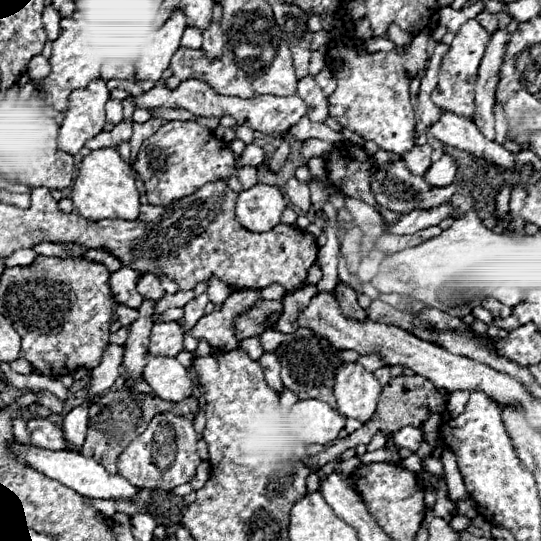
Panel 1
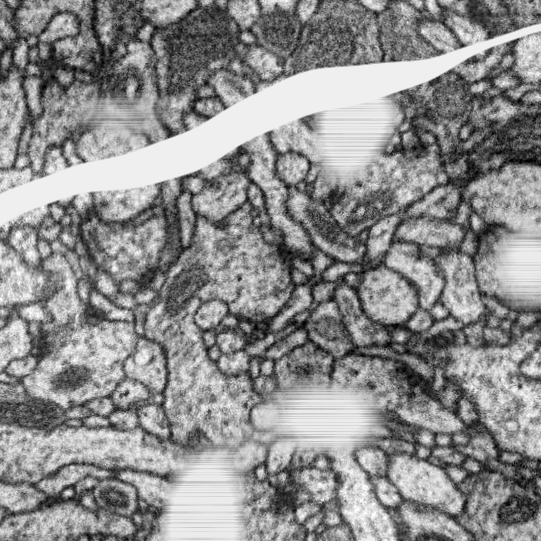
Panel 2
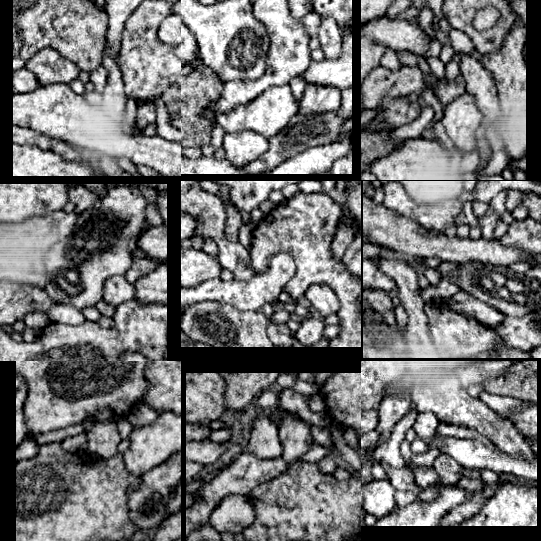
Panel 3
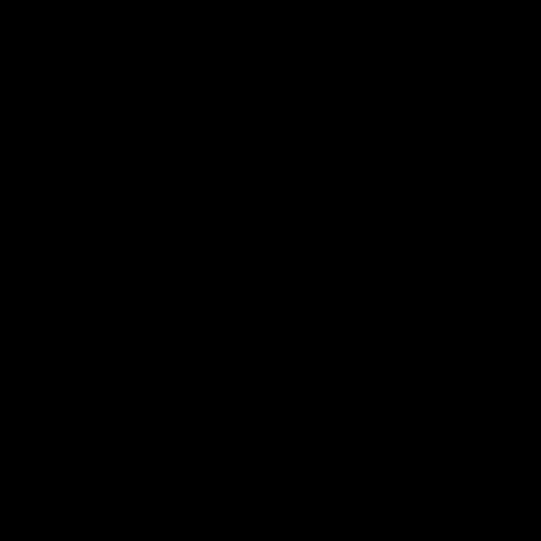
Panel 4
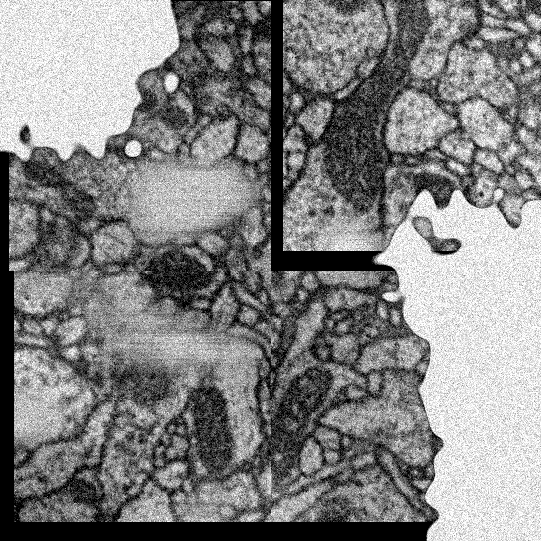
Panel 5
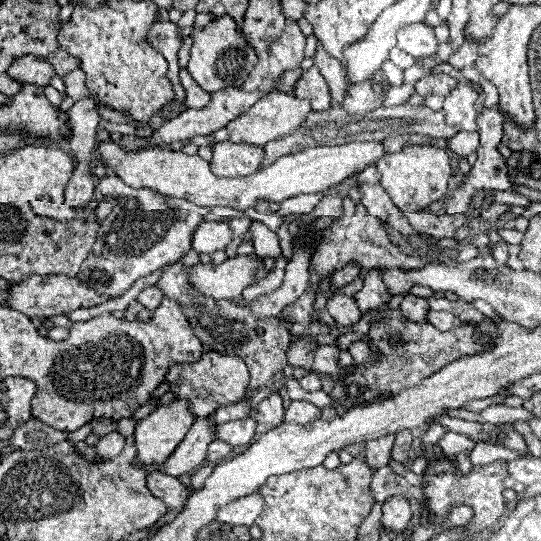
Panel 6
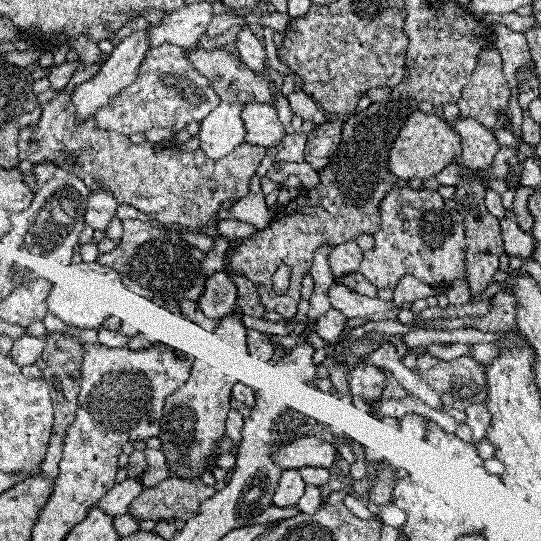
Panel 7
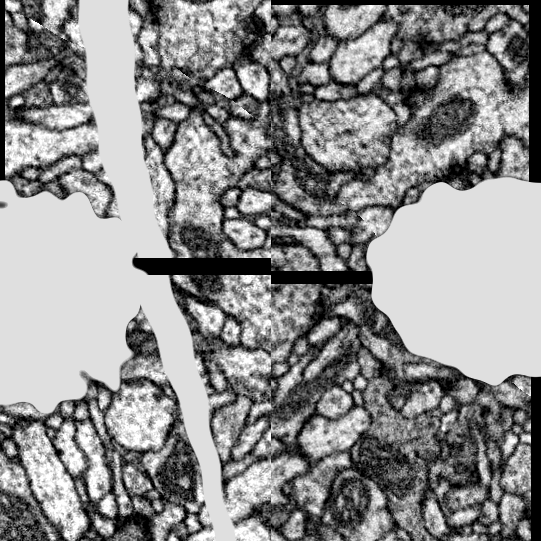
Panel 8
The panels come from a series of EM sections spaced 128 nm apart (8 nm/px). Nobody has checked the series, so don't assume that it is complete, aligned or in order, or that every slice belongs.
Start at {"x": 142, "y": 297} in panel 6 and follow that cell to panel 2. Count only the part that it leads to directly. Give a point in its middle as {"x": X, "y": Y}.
{"x": 420, "y": 272}

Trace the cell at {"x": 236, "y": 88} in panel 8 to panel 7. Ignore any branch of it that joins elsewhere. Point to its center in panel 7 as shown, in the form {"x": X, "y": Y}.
{"x": 312, "y": 476}

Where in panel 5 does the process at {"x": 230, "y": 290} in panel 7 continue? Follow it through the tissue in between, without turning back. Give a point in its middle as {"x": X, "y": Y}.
{"x": 224, "y": 309}

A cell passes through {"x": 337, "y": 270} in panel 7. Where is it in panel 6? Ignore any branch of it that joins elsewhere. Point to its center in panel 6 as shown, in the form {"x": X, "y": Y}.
{"x": 342, "y": 308}

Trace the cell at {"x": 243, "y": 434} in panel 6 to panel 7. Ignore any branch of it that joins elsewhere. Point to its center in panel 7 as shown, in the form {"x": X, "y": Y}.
{"x": 116, "y": 502}

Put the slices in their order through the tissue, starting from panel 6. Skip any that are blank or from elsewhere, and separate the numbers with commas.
6, 3, 8, 2, 1, 5, 7

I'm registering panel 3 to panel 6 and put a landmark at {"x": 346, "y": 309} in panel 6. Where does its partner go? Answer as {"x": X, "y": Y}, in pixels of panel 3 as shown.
{"x": 329, "y": 295}

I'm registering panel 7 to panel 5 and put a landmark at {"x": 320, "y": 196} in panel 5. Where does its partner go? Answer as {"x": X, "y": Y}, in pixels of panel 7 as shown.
{"x": 321, "y": 207}

